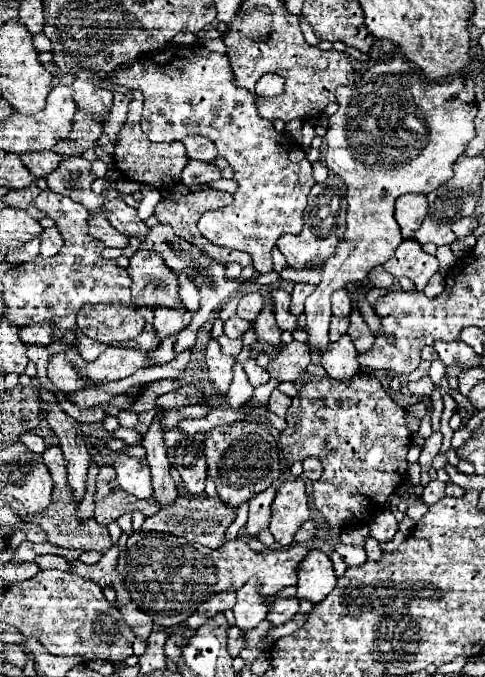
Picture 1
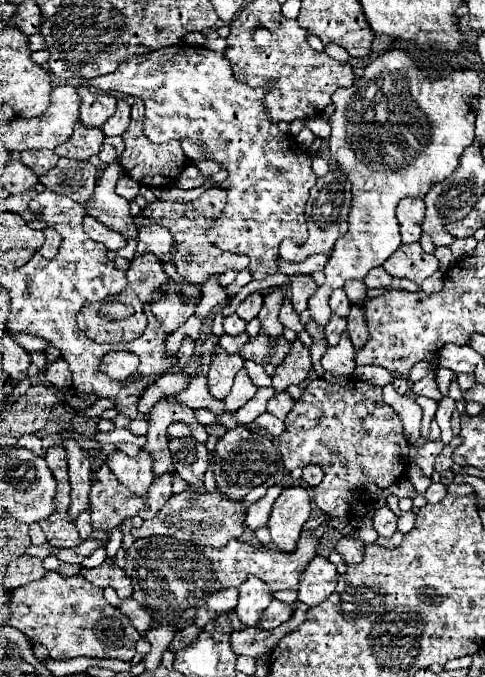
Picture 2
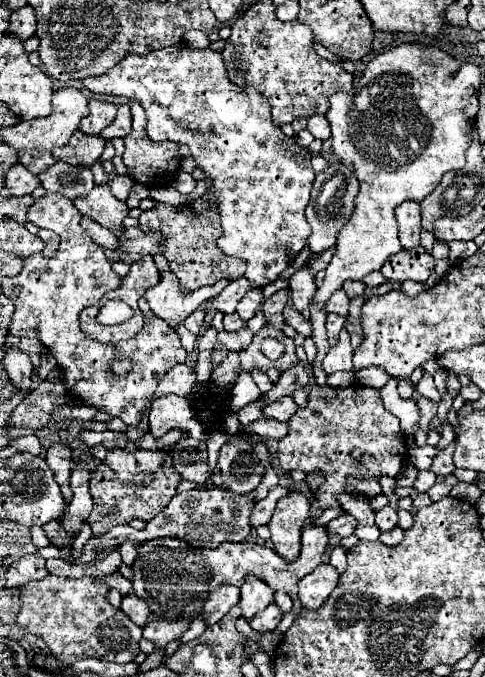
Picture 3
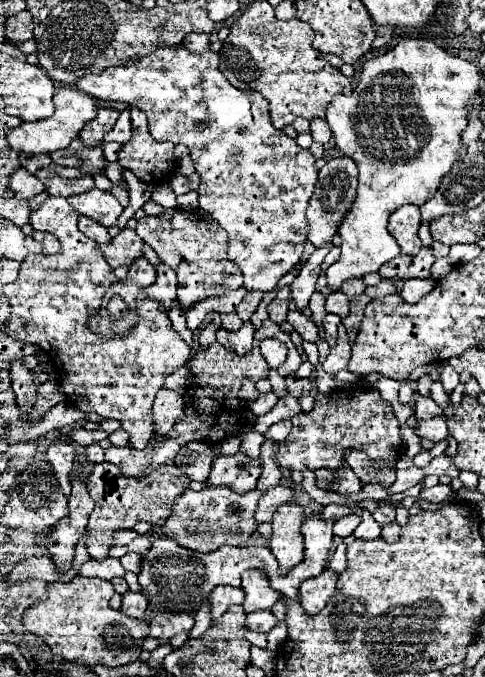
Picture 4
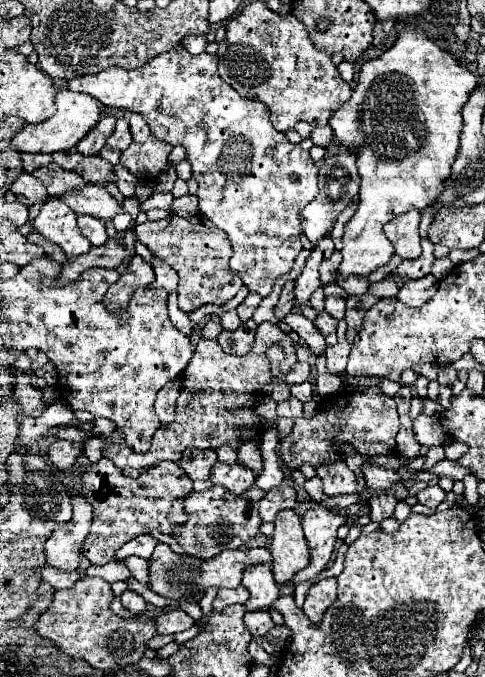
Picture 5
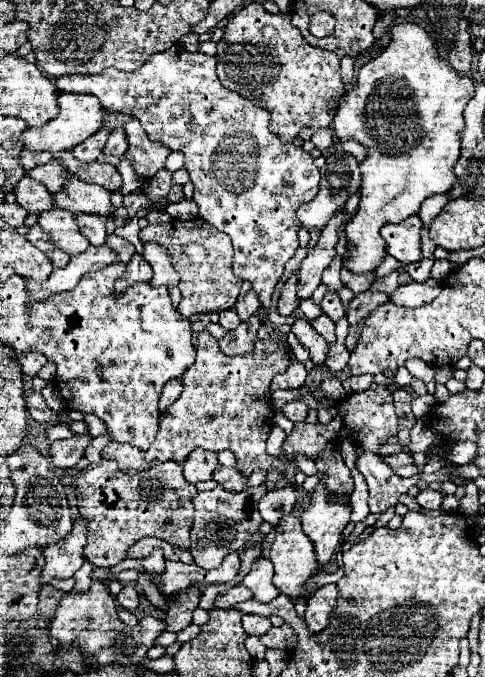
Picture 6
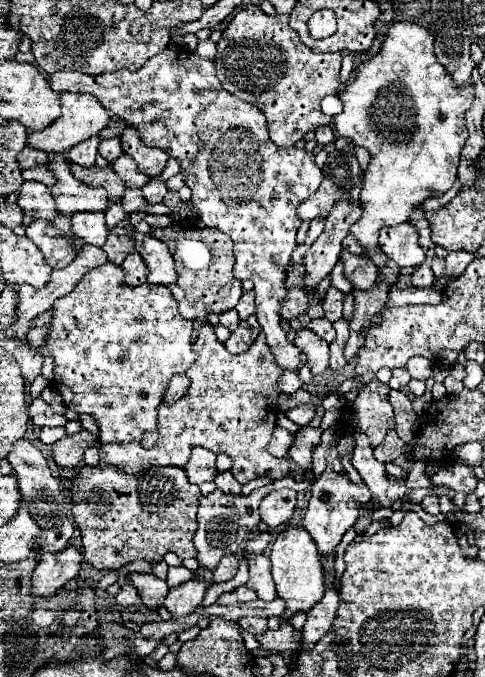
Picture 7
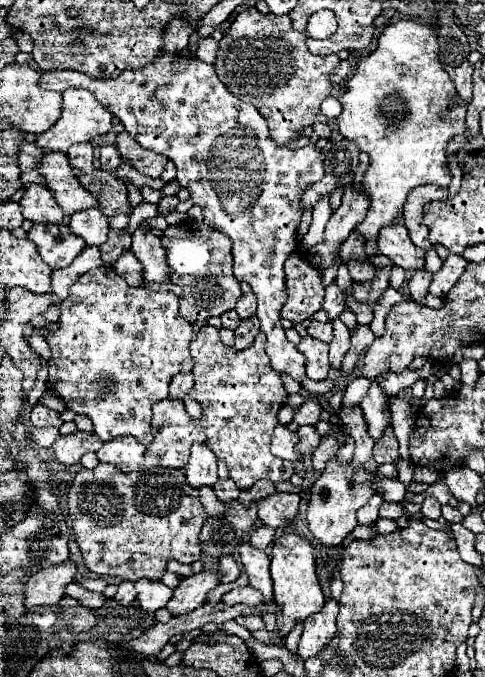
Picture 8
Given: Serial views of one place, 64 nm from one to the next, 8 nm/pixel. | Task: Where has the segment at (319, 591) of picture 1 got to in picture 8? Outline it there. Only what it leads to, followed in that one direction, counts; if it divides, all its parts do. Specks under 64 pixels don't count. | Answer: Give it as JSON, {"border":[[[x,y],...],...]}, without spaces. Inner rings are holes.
{"border":[[[330,598],[320,614],[312,614],[308,616],[308,620],[304,620],[304,632],[298,646],[298,656],[302,660],[318,656],[330,644],[336,634],[336,614],[338,604]]]}

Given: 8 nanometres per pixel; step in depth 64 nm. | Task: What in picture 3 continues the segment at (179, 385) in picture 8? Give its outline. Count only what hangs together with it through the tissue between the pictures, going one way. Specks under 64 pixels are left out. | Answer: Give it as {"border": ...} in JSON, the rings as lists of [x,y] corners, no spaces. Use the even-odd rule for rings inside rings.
{"border":[[[176,394],[160,396],[150,406],[150,434],[156,438],[164,436],[172,428],[181,428],[198,440],[206,440],[204,426],[194,418],[194,410],[190,408],[188,400]]]}

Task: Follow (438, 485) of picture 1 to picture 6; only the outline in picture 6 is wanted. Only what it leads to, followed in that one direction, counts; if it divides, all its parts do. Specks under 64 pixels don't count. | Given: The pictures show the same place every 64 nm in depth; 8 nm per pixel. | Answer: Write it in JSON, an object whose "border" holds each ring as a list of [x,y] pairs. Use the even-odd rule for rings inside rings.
{"border":[[[430,488],[422,490],[422,492],[416,496],[416,502],[418,502],[424,510],[438,510],[440,504],[442,504],[442,500],[444,500],[442,494],[436,492],[436,490],[430,490]]]}

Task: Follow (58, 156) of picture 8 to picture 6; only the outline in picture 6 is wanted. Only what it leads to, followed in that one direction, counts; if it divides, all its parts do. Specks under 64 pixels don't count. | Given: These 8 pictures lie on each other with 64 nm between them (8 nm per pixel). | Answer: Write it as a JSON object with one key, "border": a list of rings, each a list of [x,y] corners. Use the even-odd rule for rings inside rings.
{"border":[[[76,176],[68,178],[64,186],[54,194],[54,204],[72,214],[88,212],[88,214],[110,216],[112,212],[110,192],[96,184],[84,184]]]}

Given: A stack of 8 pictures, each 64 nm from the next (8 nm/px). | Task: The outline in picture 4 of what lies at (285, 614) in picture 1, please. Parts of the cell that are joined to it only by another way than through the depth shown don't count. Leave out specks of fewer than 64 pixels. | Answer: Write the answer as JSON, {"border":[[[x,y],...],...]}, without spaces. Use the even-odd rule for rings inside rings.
{"border":[[[260,610],[260,612],[248,614],[248,628],[252,632],[270,632],[276,624],[278,624],[278,620],[270,610]]]}

